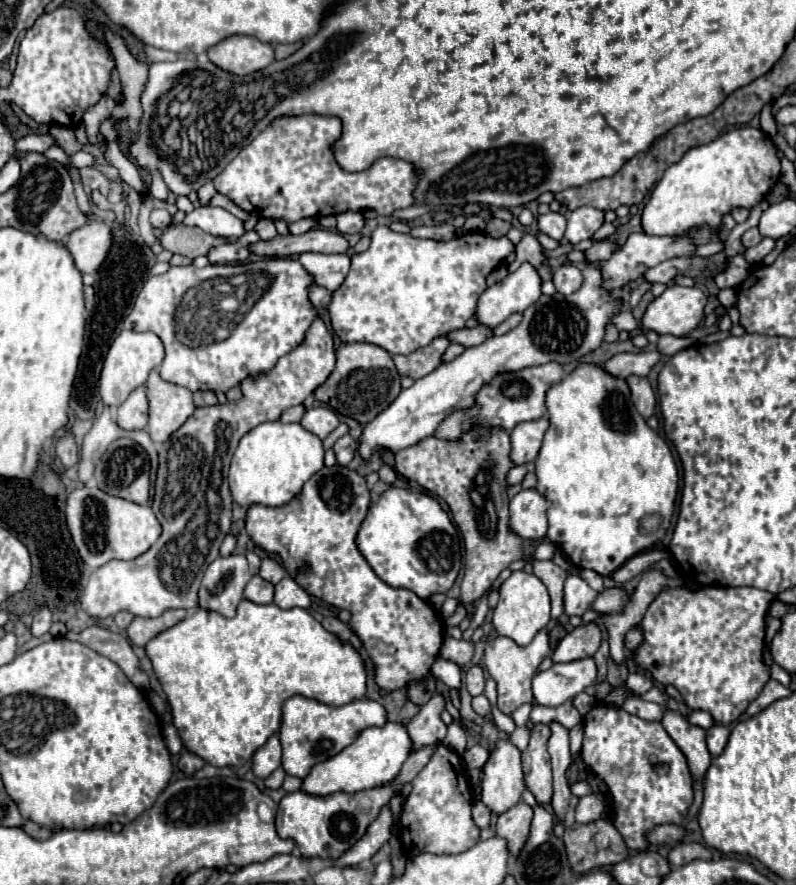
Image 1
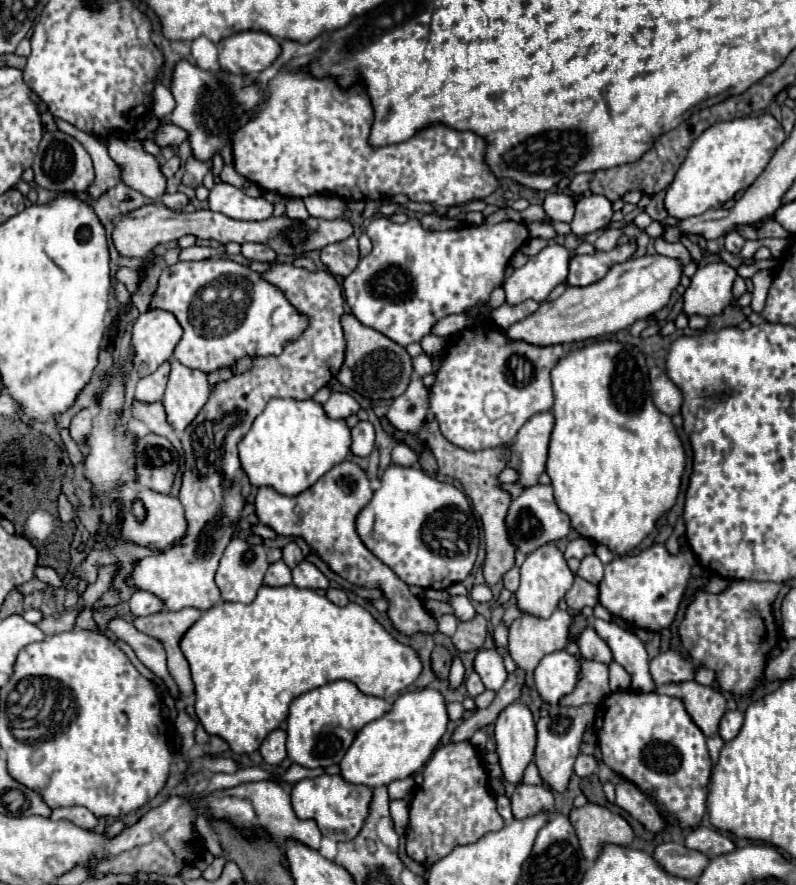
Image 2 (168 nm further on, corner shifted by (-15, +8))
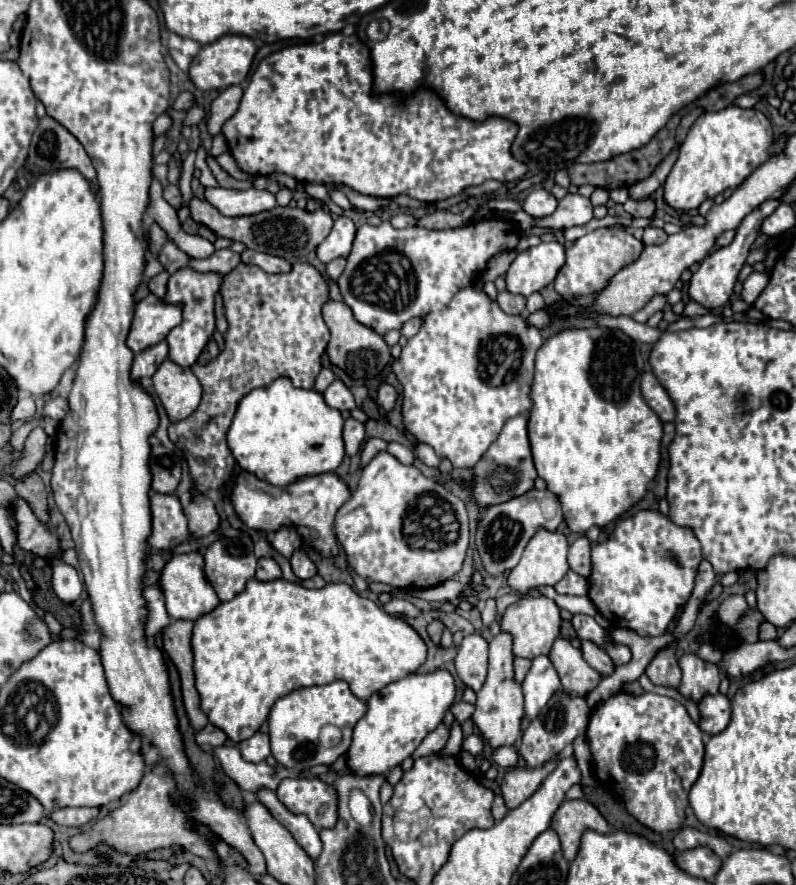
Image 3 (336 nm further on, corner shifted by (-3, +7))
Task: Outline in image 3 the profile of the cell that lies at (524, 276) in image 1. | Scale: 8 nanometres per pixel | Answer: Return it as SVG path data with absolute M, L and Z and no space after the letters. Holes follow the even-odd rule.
M542 241L540 245L518 253L506 271L508 291L524 297L542 291L554 281L564 259L564 245L558 241Z

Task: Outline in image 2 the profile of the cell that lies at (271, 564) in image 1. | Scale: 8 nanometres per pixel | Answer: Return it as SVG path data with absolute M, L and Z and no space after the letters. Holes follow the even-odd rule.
M290 542L290 544L286 544L286 546L282 548L282 562L284 562L288 568L294 568L294 566L300 564L302 560L304 560L302 550L300 550L294 542Z

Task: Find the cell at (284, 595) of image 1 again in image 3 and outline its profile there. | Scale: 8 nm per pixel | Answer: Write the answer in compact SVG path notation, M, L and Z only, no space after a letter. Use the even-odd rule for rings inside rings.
M296 549L292 559L292 569L294 569L294 575L300 577L300 579L310 579L316 575L316 563L302 551L302 549Z

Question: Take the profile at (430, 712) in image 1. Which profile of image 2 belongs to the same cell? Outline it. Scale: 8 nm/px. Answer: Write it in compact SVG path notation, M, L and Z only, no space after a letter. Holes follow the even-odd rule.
M458 658L452 662L450 678L448 680L450 680L450 688L452 690L456 690L456 688L460 688L464 684L464 666L462 666L462 662Z

